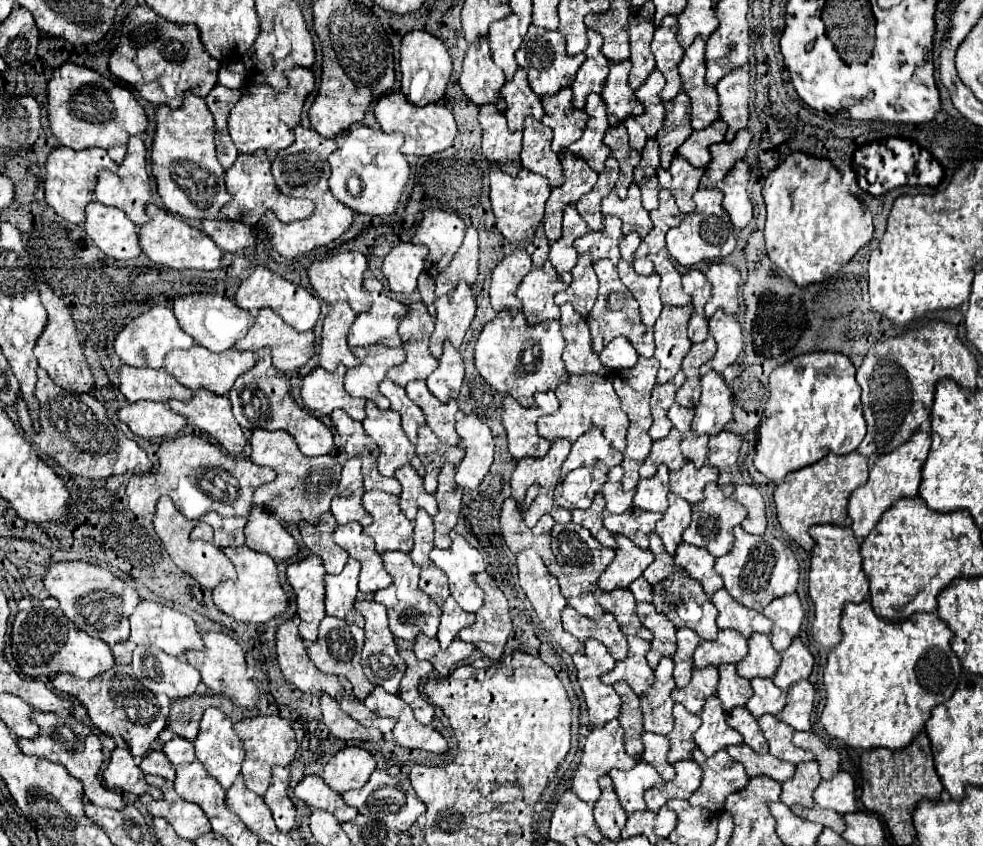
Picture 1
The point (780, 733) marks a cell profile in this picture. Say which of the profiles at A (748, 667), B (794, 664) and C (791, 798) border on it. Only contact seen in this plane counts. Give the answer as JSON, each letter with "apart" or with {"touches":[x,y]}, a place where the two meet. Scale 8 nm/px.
{"A":"apart","B":"apart","C":{"touches":[805,761]}}

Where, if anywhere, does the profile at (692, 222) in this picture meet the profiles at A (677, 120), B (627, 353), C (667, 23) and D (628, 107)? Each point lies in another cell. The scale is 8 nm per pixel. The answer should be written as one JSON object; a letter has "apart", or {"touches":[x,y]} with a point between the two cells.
{"A":"apart","B":"apart","C":"apart","D":"apart"}

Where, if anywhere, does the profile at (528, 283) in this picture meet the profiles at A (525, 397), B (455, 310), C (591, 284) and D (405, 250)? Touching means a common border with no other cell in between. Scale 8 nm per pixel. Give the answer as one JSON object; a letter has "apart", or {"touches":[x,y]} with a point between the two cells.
{"A":{"touches":[535,324]},"B":"apart","C":{"touches":[556,294]},"D":"apart"}

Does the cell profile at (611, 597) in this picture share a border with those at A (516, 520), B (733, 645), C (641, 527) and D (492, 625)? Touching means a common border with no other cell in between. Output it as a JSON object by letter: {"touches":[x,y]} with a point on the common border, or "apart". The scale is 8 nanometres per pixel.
{"A":"apart","B":"apart","C":"apart","D":"apart"}

